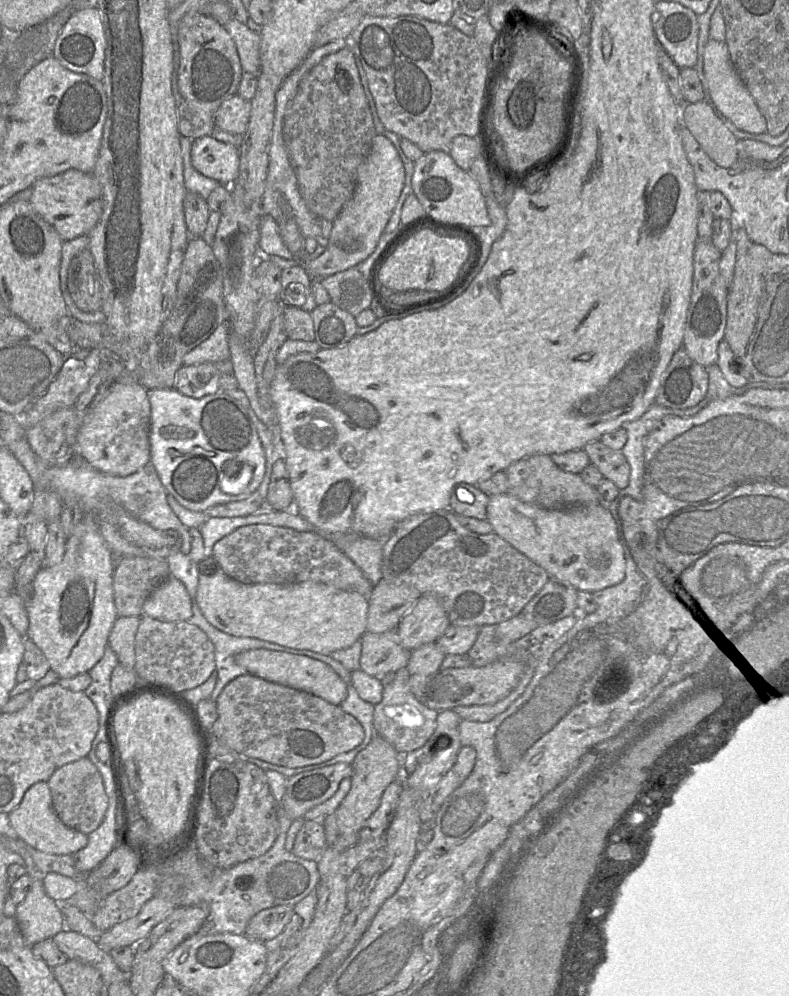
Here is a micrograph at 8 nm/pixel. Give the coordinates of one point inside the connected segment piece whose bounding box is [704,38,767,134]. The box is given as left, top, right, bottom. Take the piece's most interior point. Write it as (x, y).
(728, 92)

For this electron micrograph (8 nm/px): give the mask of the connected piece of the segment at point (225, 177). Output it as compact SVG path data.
M203 136L192 143L191 163L202 175L218 181L222 186L230 185L239 174L239 148L212 136Z

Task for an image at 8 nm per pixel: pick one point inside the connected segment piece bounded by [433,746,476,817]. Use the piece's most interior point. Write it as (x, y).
(466, 756)

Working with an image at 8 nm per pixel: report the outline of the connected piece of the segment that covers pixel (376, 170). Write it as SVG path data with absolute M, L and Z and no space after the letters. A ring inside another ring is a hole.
M384 130L382 135L374 137L368 157L358 168L354 194L332 222L325 251L306 264L299 260L299 265L310 275L311 282L355 267L376 249L405 185L405 168L398 153L402 149L396 136Z

